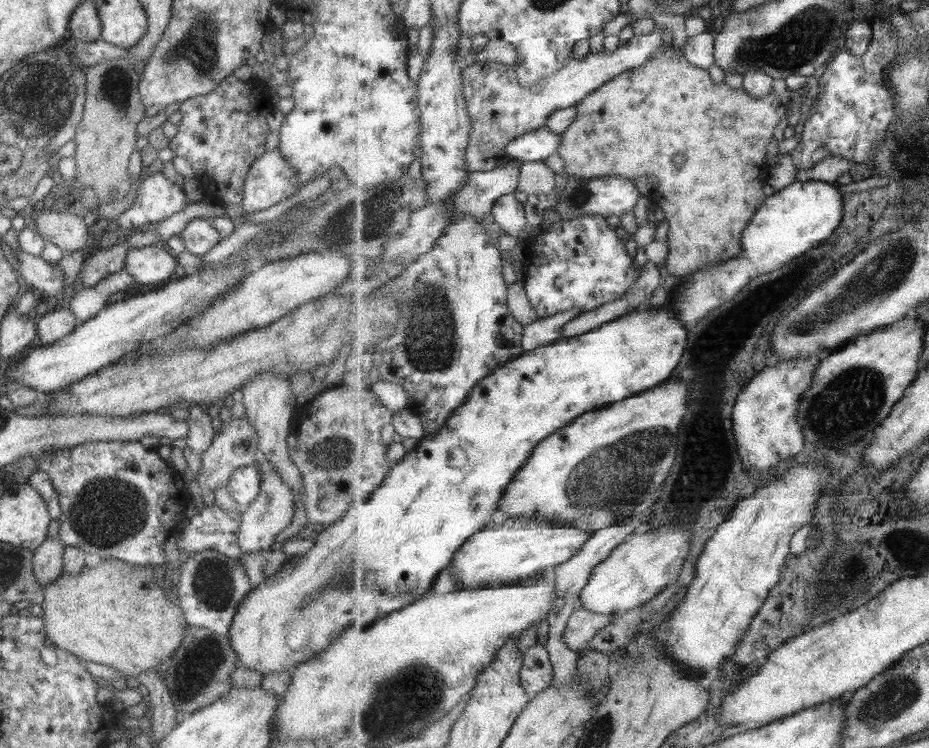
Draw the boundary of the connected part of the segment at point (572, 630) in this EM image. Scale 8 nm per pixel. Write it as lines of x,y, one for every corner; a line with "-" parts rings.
582,601
576,605
564,634
566,643
576,652
586,651
595,635
614,619
615,614
599,614
587,610

